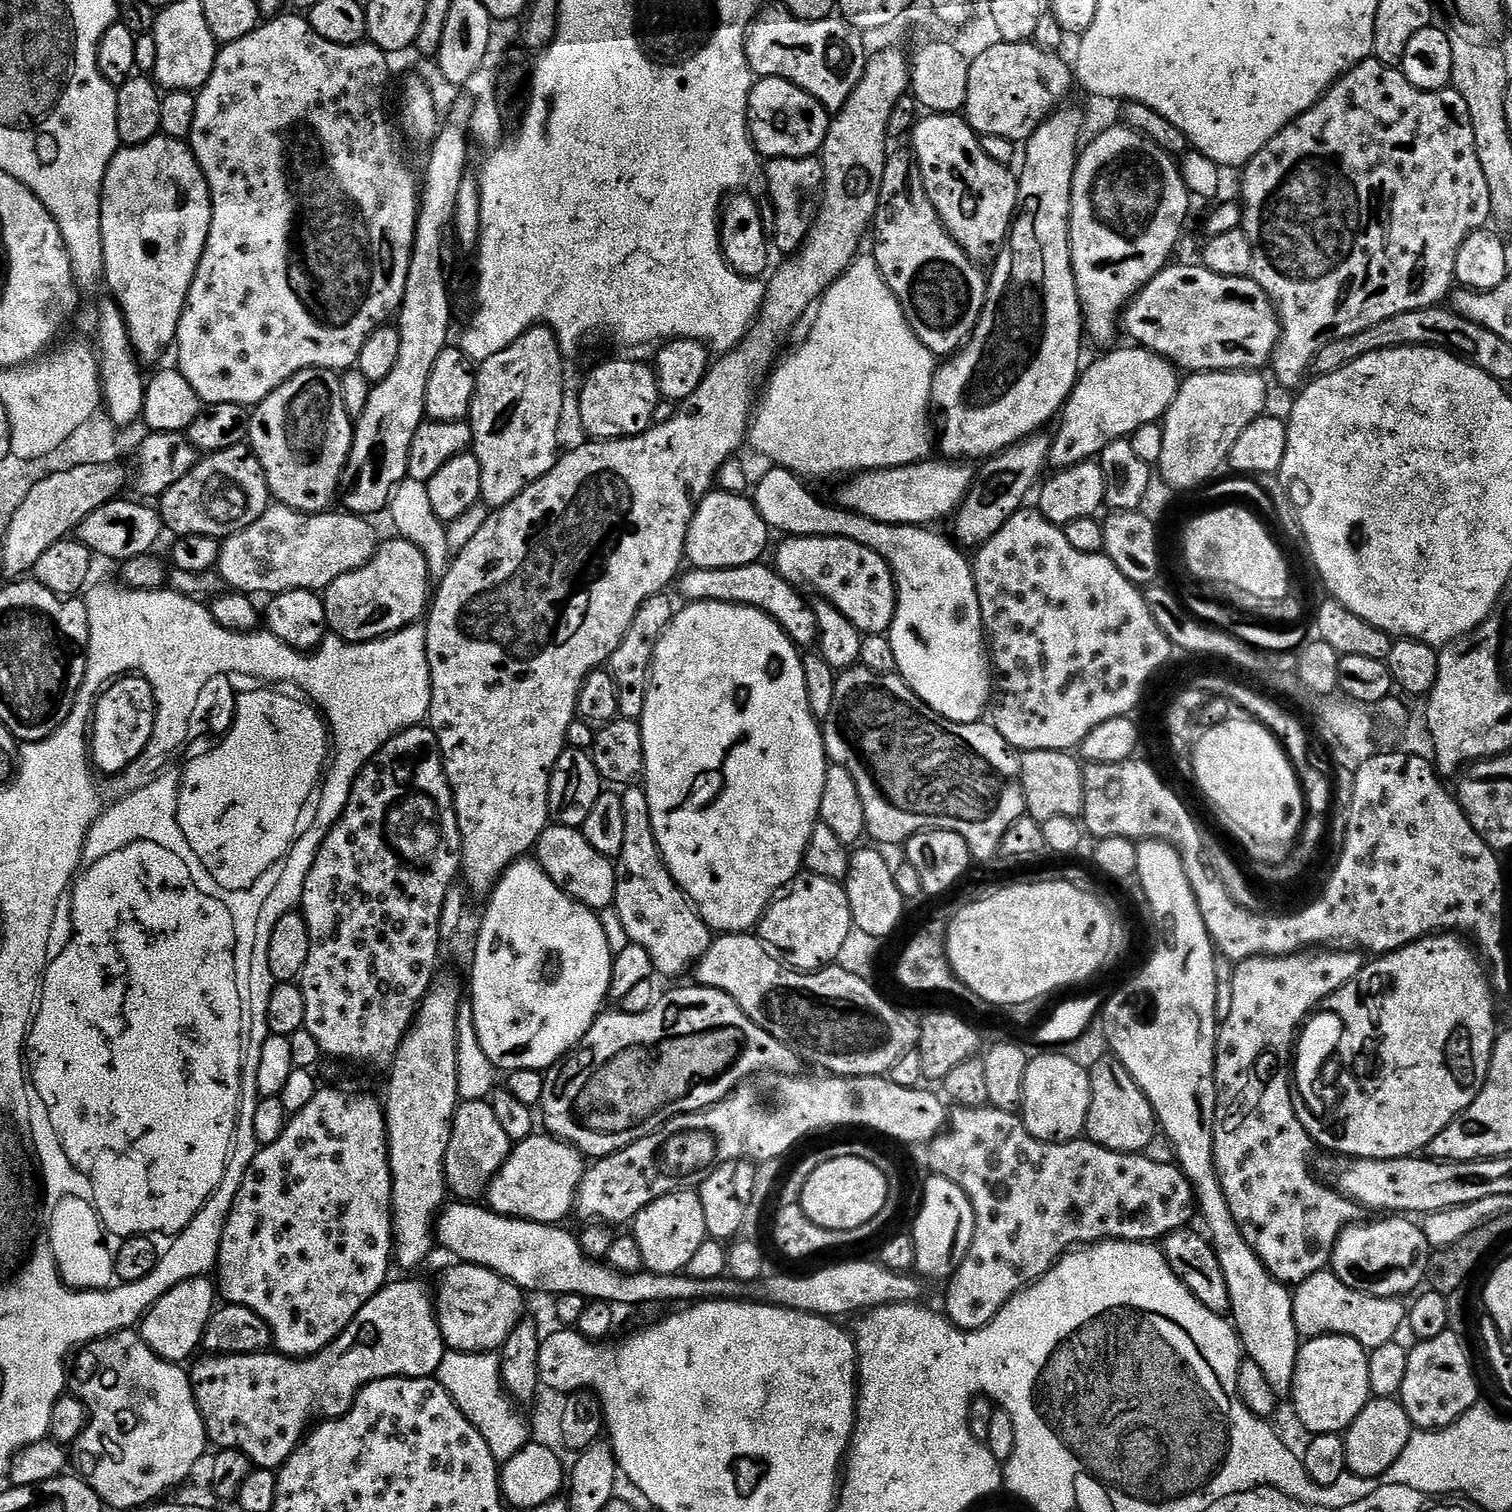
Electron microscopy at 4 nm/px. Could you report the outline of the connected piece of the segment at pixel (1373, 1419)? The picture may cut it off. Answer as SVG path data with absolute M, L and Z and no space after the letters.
M1372 1398L1368 1405L1354 1418L1352 1425L1346 1429L1344 1441L1344 1462L1347 1471L1354 1476L1380 1476L1406 1450L1408 1440L1412 1437L1414 1425L1406 1414L1404 1405L1396 1398Z

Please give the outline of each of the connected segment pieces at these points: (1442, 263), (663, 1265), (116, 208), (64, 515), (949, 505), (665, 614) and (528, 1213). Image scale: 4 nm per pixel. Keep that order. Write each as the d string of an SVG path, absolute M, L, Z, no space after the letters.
M1375 58L1363 60L1358 66L1354 66L1344 76L1340 77L1310 110L1306 110L1297 120L1292 120L1274 137L1266 146L1262 146L1260 153L1250 161L1243 169L1244 172L1244 200L1242 199L1242 227L1244 233L1250 238L1250 246L1254 250L1254 262L1252 263L1251 279L1266 295L1272 299L1272 305L1276 307L1280 317L1280 341L1276 344L1276 349L1272 352L1270 368L1276 371L1276 380L1284 388L1301 387L1300 375L1309 366L1313 365L1318 353L1327 344L1337 340L1347 339L1349 336L1356 336L1359 332L1364 332L1367 328L1372 328L1375 324L1381 324L1382 321L1389 320L1398 314L1407 312L1417 312L1419 308L1431 308L1437 305L1440 300L1449 293L1456 279L1456 258L1462 242L1470 235L1471 232L1479 232L1485 227L1484 223L1492 220L1492 207L1490 206L1490 186L1486 182L1486 177L1482 175L1482 165L1478 162L1478 150L1474 146L1474 126L1470 126L1470 110L1466 110L1466 102L1462 102L1462 94L1458 94L1450 86L1438 90L1437 92L1423 92L1418 90L1410 83L1400 68L1387 68L1383 62Z
M681 1190L658 1198L636 1215L634 1235L638 1250L642 1250L644 1268L649 1272L675 1276L687 1269L690 1257L698 1251L704 1240L709 1239L706 1230L706 1214L702 1210L699 1191Z
M163 134L155 136L150 142L139 144L133 148L121 147L104 175L104 188L100 191L100 221L102 222L102 242L104 243L104 280L117 306L124 316L125 325L128 328L128 338L133 353L141 361L152 364L164 351L173 347L176 331L180 325L180 319L184 313L184 307L188 305L188 291L194 282L194 274L198 270L198 262L204 253L206 238L210 234L210 222L212 221L212 195L208 189L208 183L200 163L196 161L191 147L185 141L175 140Z
M120 462L79 466L75 467L74 470L67 470L66 473L52 474L44 482L38 482L30 490L30 494L26 496L25 501L14 512L12 521L8 525L8 533L2 541L2 547L4 547L4 572L6 575L12 576L8 578L20 578L31 573L36 567L38 558L42 558L42 554L46 550L50 550L50 546L54 546L59 540L71 537L79 529L82 521L90 514L94 514L94 510L98 510L98 506L117 499L123 493L120 491L127 484L129 487L130 484L130 472L128 476L128 472L123 466L124 464Z
M925 458L915 464L905 464L903 468L870 468L865 472L849 475L848 480L840 488L839 507L847 512L856 512L868 520L878 524L915 524L917 526L932 526L935 520L948 517L963 503L968 495L968 489L974 483L973 469L959 468L959 463L944 462L942 464L931 458Z
M668 594L651 596L646 602L642 602L638 614L634 614L634 622L630 622L626 630L623 642L610 658L610 671L618 690L618 706L623 719L639 721L644 715L646 694L652 681L654 646L660 641L665 628L672 625L673 615L674 607L672 608L672 600Z
M551 1134L540 1135L527 1136L508 1153L508 1160L488 1186L486 1204L500 1216L559 1225L577 1207L586 1157L566 1140L558 1140Z

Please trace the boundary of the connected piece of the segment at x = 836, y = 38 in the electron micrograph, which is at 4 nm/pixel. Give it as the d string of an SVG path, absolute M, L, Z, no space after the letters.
M768 6L757 11L747 27L744 33L744 54L749 68L757 77L782 78L806 90L806 94L816 99L829 114L835 114L842 110L842 106L848 101L864 73L866 51L864 52L864 44L859 38L861 39L857 29L846 23L843 18L800 20L796 16L791 16L783 7L770 8Z

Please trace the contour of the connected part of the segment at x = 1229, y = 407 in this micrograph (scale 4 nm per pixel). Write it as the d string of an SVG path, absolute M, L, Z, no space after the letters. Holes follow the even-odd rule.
M1255 371L1251 372L1198 372L1187 377L1189 380L1176 389L1174 402L1162 417L1168 458L1182 458L1184 442L1182 434L1190 424L1190 464L1159 464L1158 474L1166 474L1165 483L1174 482L1174 490L1192 490L1192 482L1200 483L1204 476L1208 481L1215 472L1225 467L1238 434L1250 426L1252 420L1265 415L1264 403L1268 400L1268 384ZM1222 438L1222 446L1216 446Z

